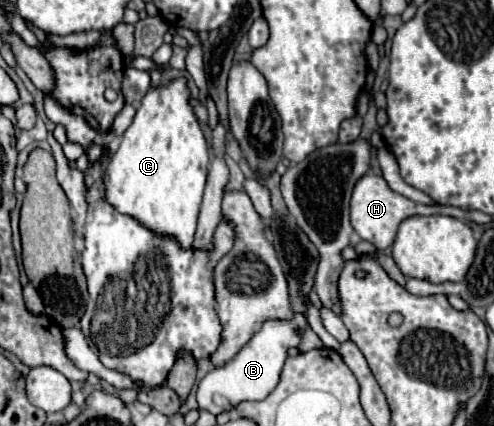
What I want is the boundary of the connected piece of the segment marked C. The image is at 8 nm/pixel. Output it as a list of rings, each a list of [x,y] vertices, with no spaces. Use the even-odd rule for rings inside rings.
[[[183,77],[173,79],[165,87],[149,89],[119,149],[109,157],[103,175],[105,201],[115,211],[137,219],[145,229],[173,239],[187,251],[191,249],[197,227],[207,165],[209,147],[189,105],[187,81]]]

